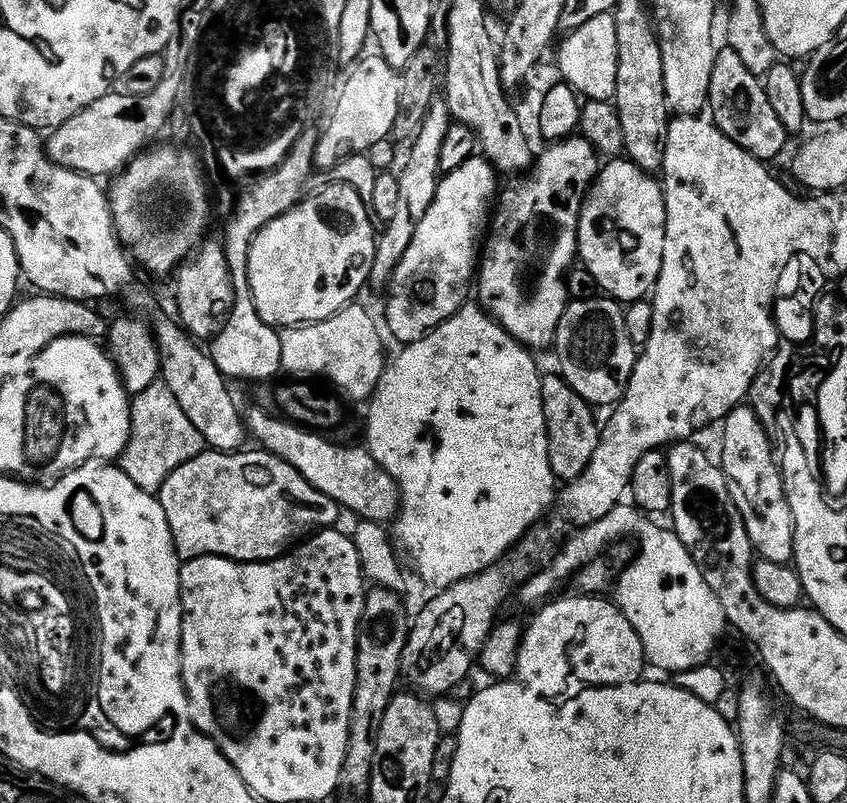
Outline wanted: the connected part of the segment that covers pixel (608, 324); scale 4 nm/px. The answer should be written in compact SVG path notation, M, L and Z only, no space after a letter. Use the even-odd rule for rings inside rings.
M609 296L571 301L556 332L554 352L558 354L560 374L568 385L593 407L613 407L624 397L625 383L632 380L632 372L642 351L640 328L635 319L626 314L625 305ZM608 364L622 366L622 380L611 378Z

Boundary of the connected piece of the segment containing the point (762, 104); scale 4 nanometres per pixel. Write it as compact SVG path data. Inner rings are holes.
M721 47L716 54L714 74L706 81L706 95L710 105L710 116L716 125L738 146L742 146L762 161L772 162L772 159L788 144L790 133L784 128L774 106L768 97L768 89L762 83L755 71L738 58L732 48Z

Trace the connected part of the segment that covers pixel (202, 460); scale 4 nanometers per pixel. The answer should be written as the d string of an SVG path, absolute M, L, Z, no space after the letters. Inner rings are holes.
M205 450L199 456L195 456L190 462L178 466L178 470L174 470L174 474L170 474L163 486L160 487L158 499L162 510L166 510L166 518L170 522L170 530L174 538L176 553L180 556L181 561L196 560L199 556L225 556L227 560L238 560L241 562L276 560L278 557L285 555L289 550L297 547L313 530L331 529L335 525L332 523L342 514L340 504L336 503L326 494L320 493L294 466L288 465L286 461L280 460L265 450L257 450L258 452L248 451L218 452L215 450Z

